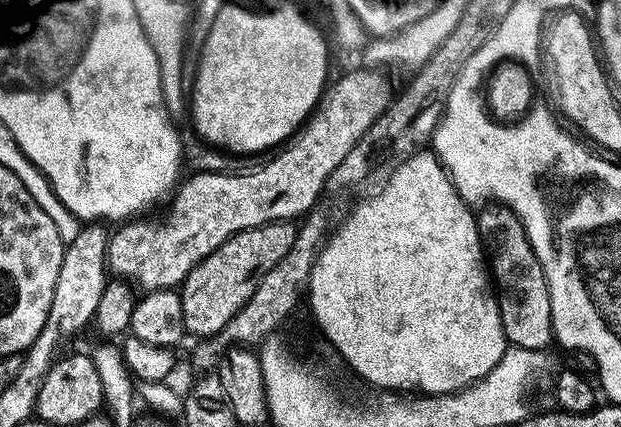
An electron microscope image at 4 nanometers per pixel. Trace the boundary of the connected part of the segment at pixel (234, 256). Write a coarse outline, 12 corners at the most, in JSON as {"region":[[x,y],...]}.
{"region":[[294,222],[233,233],[179,289],[185,331],[221,333],[287,255]]}

